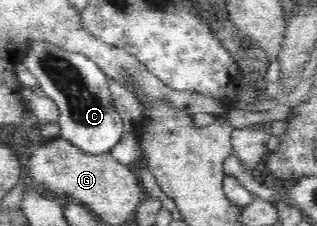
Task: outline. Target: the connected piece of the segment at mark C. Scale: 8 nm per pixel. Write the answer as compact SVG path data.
M33 41L28 49L24 50L18 61L25 66L25 70L37 80L40 93L51 98L59 107L58 121L61 125L61 139L73 144L75 149L83 155L105 155L119 143L125 133L123 121L111 98L111 92L107 82L107 75L99 67L91 62L84 54L69 52L51 41Z

